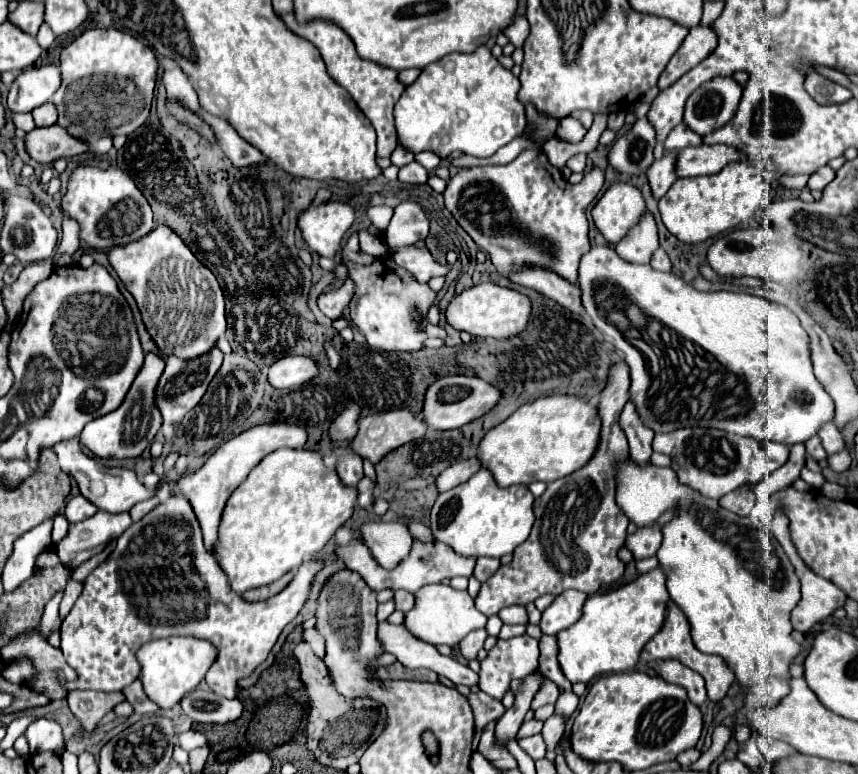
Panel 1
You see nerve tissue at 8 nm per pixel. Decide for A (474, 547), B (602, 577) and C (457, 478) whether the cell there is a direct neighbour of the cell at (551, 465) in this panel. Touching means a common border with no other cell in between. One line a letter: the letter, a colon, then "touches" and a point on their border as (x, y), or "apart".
A: touches (496, 481)
B: touches (593, 454)
C: touches (480, 460)

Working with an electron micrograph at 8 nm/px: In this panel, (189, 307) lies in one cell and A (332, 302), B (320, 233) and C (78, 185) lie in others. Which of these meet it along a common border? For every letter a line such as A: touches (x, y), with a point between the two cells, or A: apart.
A: apart
B: apart
C: touches (132, 241)

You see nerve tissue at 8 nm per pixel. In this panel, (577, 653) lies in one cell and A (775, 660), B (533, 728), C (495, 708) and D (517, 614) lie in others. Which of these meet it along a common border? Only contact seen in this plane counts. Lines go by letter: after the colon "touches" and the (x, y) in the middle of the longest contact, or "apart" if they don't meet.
A: touches (666, 580)
B: apart
C: apart
D: apart

